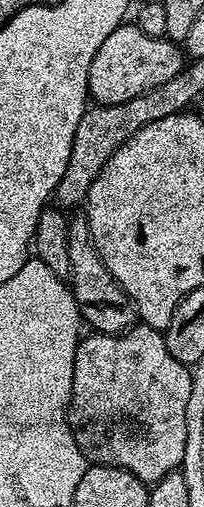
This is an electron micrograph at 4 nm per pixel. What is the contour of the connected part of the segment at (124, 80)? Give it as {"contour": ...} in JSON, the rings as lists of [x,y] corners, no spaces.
{"contour":[[[135,22],[119,24],[98,46],[98,54],[90,62],[88,75],[88,94],[97,105],[130,102],[174,78],[186,67],[186,59],[180,53],[181,45],[163,36],[150,38],[150,34],[142,34]]]}

